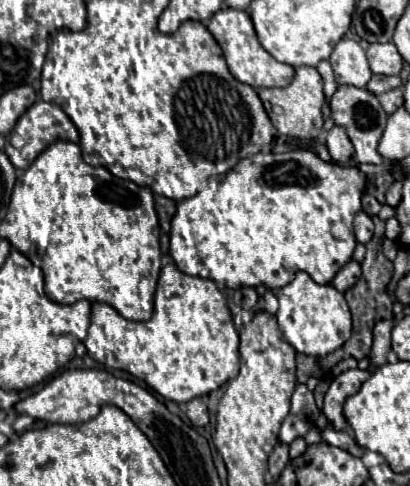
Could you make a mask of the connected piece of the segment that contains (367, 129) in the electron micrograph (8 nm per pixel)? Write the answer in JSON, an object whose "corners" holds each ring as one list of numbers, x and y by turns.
{"corners":[[341,85,331,101,329,101,329,109,331,109,331,119,335,125,343,127,355,147,355,157,359,163,371,163,371,165,381,165,383,157,377,153,377,143,383,135,385,123,387,123,387,113,381,107,381,103,377,101,377,97,373,93,369,93,367,89,357,89,351,85]]}

